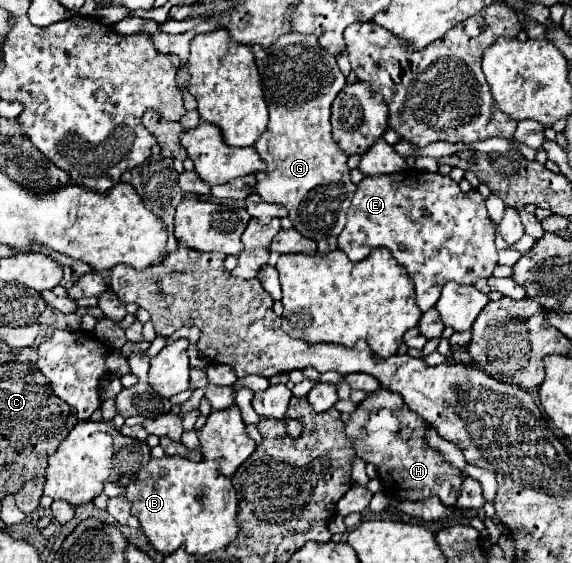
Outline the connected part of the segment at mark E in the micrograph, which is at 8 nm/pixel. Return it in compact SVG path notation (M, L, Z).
M399 172L391 176L363 178L351 200L347 223L339 234L338 245L351 262L365 260L369 252L379 246L387 248L393 258L407 268L411 280L415 282L415 302L421 312L427 312L437 304L441 288L449 280L455 280L457 284L475 284L481 278L489 278L497 266L495 230L487 214L485 200L477 190L461 192L457 182L449 176L441 176L439 172Z

